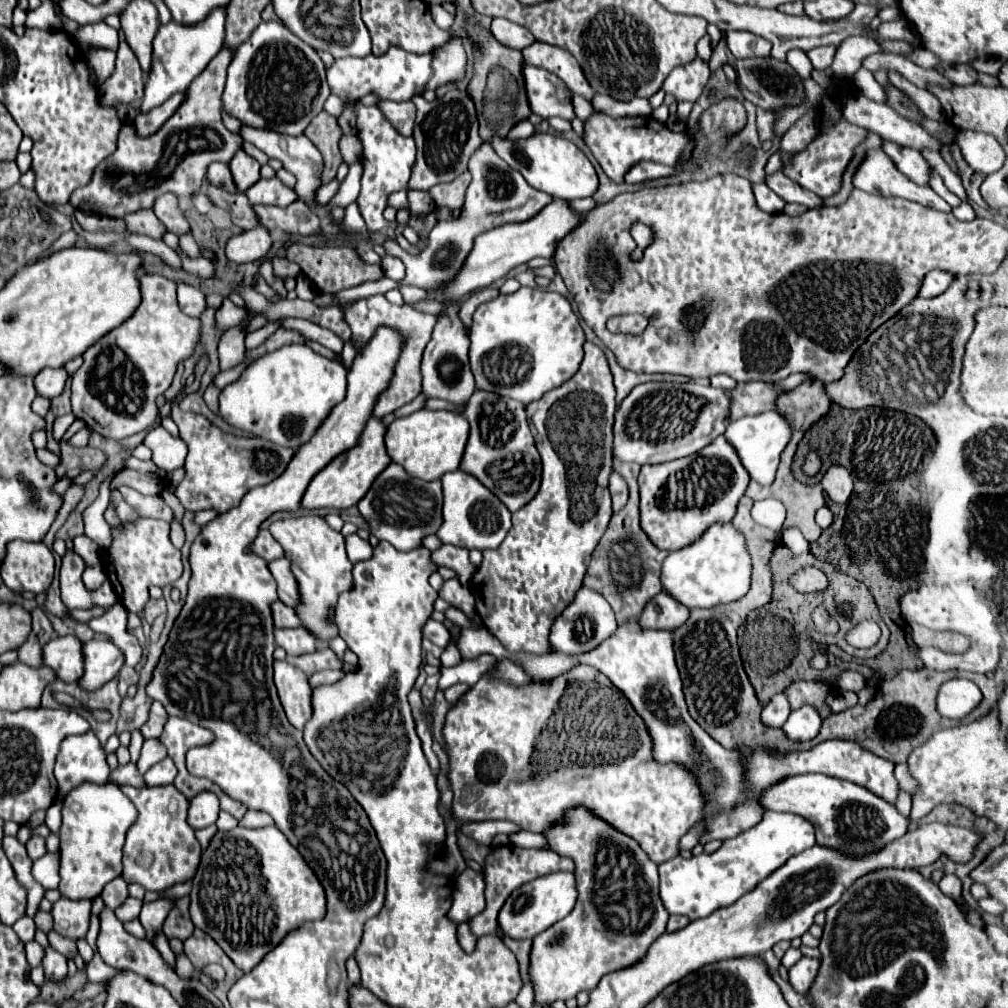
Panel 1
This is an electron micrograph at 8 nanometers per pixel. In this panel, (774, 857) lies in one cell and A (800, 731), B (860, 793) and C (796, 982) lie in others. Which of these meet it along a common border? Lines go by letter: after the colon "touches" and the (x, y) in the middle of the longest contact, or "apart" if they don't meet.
A: apart
B: touches (800, 816)
C: apart

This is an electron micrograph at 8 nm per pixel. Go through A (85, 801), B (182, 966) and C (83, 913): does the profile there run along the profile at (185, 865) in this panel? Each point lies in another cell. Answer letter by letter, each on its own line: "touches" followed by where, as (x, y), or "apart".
A: touches (130, 827)
B: apart
C: apart

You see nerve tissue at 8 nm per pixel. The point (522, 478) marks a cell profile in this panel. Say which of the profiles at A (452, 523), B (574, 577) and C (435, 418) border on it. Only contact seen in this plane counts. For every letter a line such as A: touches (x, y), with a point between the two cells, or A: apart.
A: touches (486, 488)
B: touches (540, 479)
C: touches (467, 438)

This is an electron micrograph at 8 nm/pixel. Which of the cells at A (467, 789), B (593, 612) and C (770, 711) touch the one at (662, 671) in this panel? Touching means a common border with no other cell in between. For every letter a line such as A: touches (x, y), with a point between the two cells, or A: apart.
A: touches (647, 728)
B: touches (601, 642)
C: apart

